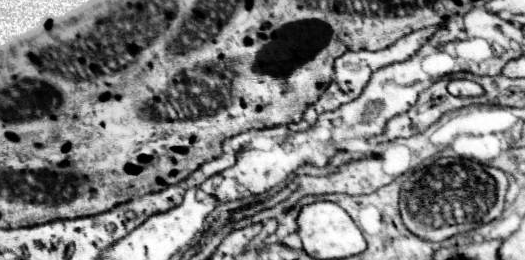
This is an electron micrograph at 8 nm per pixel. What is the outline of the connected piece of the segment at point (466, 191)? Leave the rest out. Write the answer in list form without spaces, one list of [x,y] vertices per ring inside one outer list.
[[[440,157],[434,163],[416,169],[400,191],[400,213],[404,225],[428,241],[444,241],[452,235],[476,229],[502,215],[508,177],[496,167],[462,157]]]

